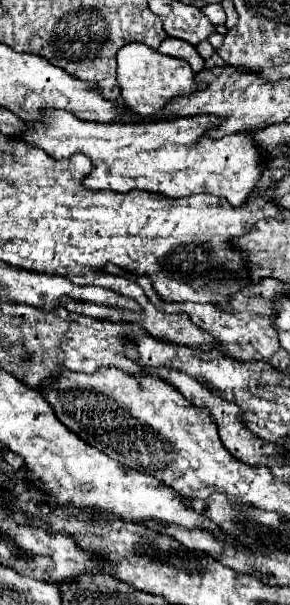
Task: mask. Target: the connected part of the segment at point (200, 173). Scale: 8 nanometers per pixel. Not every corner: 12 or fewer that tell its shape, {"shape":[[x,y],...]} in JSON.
{"shape":[[49,110],[27,144],[91,158],[89,190],[249,200],[253,134],[215,116],[81,122]]}

